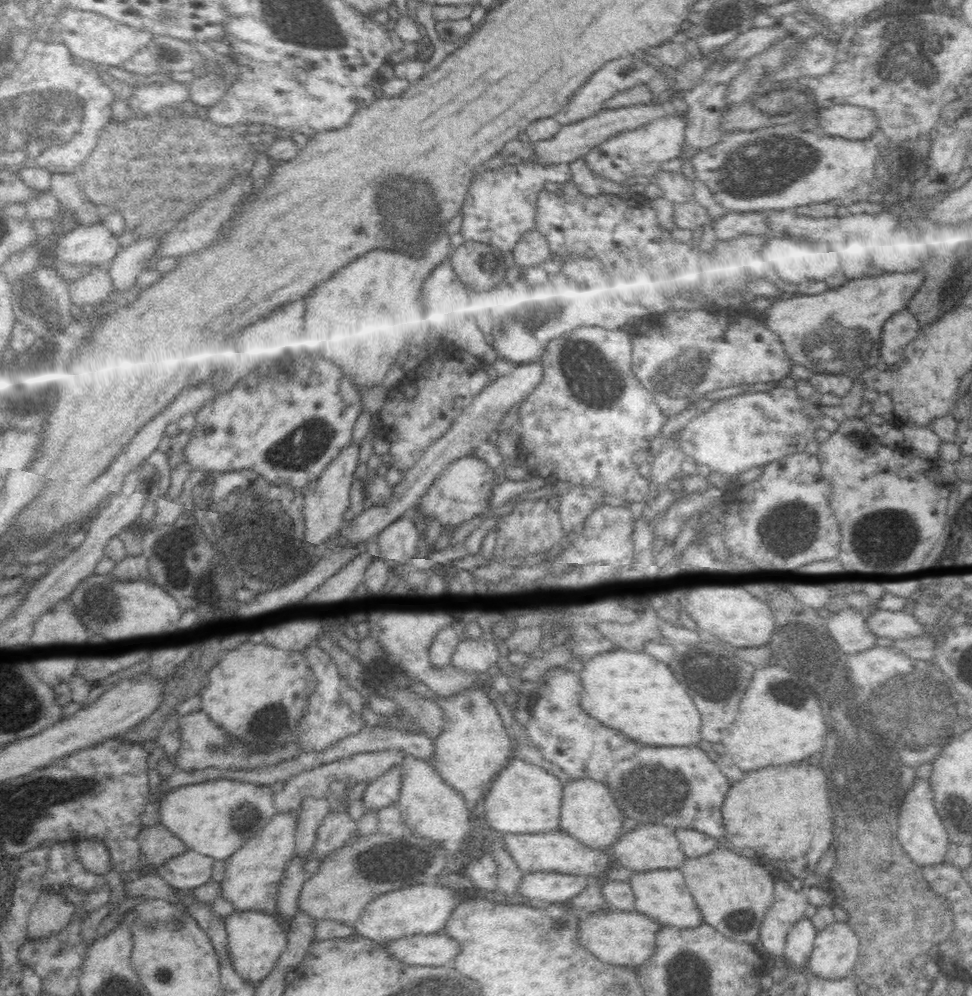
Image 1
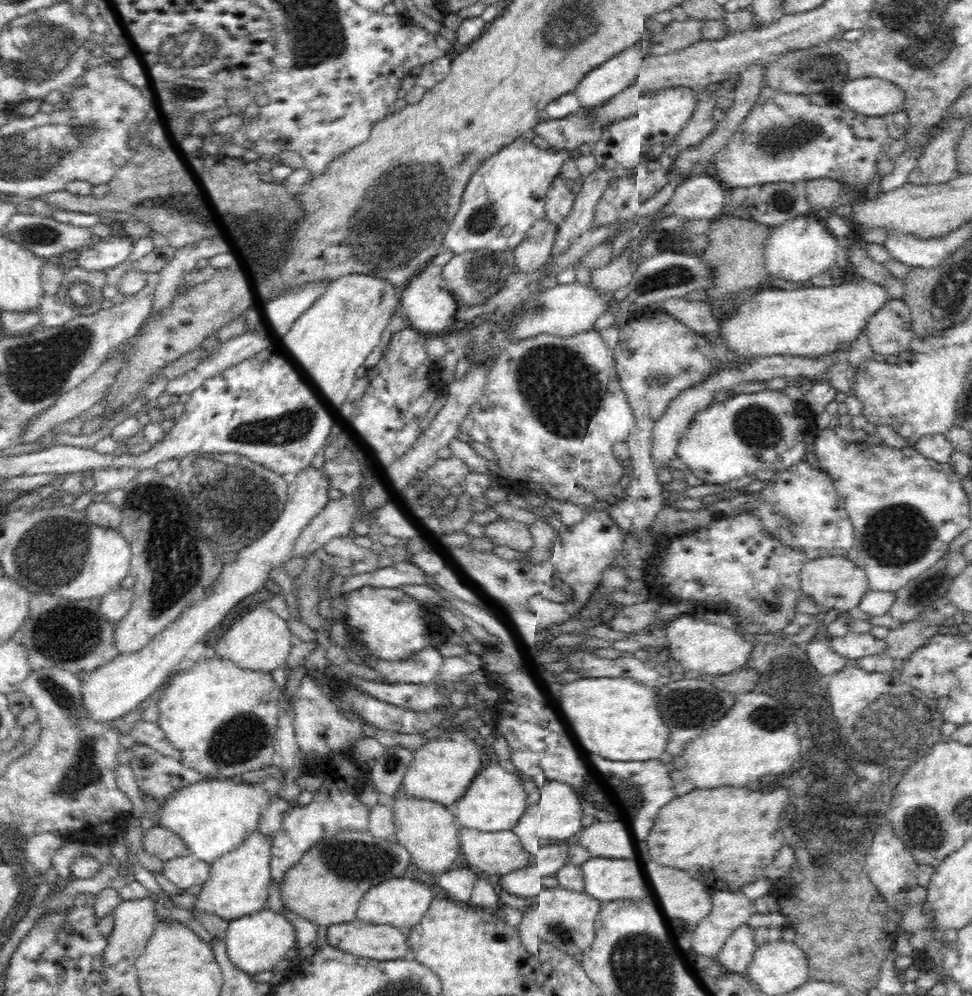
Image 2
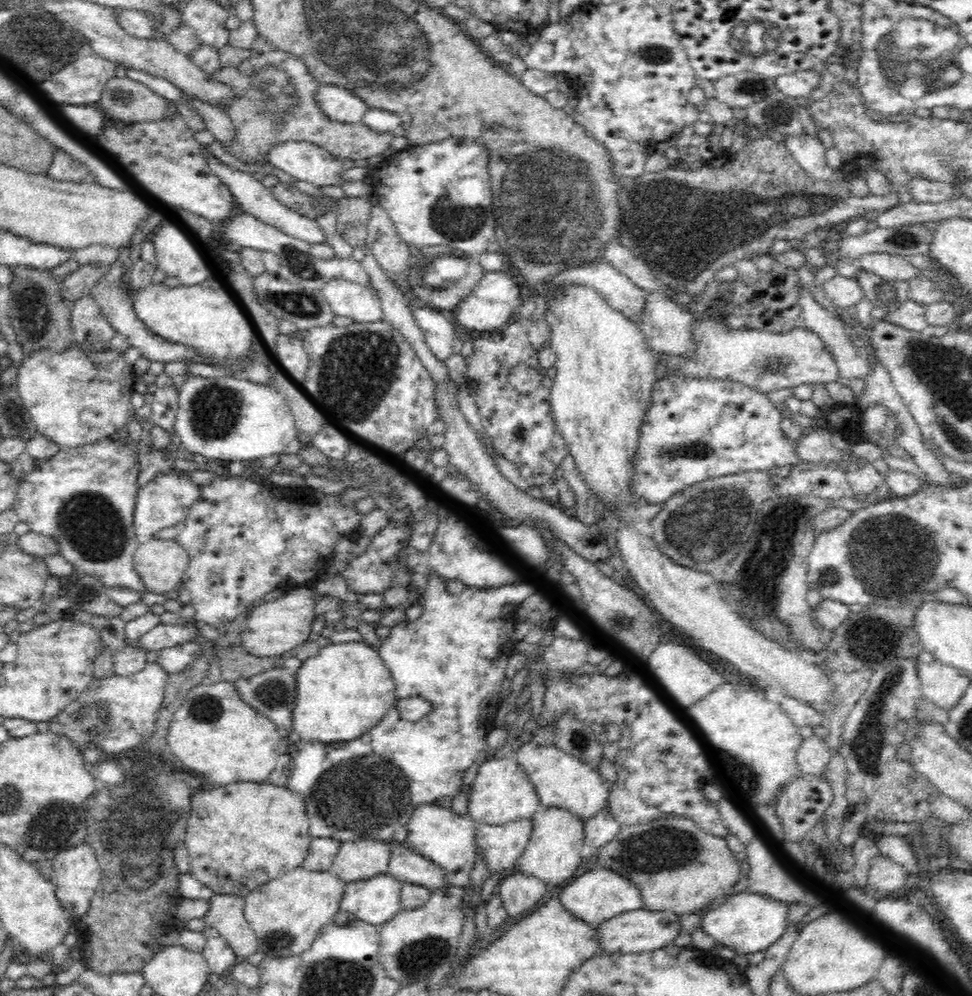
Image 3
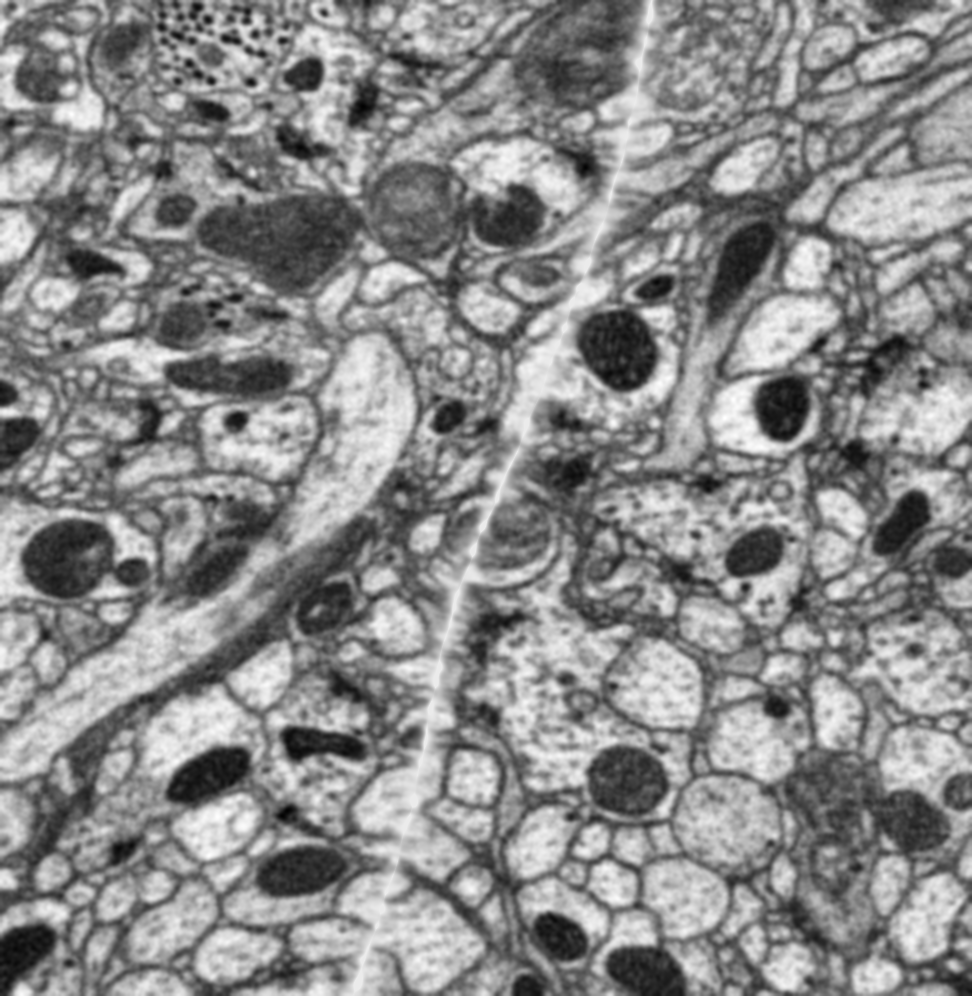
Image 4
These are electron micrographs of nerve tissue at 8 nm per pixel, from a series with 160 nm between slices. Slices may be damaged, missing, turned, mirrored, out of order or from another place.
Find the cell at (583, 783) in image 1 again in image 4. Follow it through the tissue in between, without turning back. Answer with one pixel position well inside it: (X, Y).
(539, 844)

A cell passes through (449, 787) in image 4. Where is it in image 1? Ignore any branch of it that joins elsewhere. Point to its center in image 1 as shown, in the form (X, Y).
(526, 798)

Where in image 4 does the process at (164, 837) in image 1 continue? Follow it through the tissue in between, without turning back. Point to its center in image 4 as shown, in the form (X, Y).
(170, 855)

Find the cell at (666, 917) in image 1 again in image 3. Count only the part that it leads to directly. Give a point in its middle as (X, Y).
(375, 901)

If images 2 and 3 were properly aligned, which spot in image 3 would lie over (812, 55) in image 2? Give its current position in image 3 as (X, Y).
(138, 87)

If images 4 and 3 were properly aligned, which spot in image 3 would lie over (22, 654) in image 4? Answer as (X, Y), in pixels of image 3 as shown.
(935, 652)

